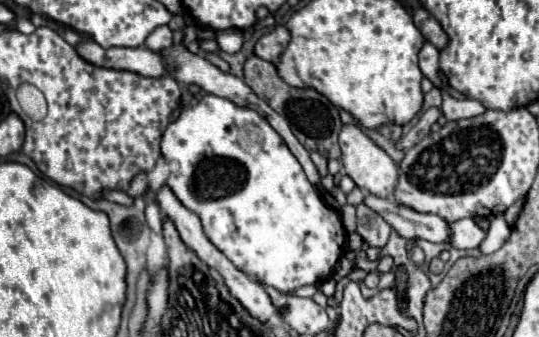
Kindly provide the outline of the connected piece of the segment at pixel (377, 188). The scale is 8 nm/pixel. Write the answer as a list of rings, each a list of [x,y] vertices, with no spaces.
[[[345,124],[341,128],[341,134],[339,134],[339,146],[341,146],[341,160],[343,160],[343,166],[345,166],[345,172],[351,176],[351,180],[359,186],[359,188],[365,188],[369,190],[371,194],[379,196],[379,198],[391,198],[393,196],[393,190],[395,190],[395,184],[397,184],[397,166],[395,162],[391,160],[391,156],[379,148],[359,126],[355,124]]]

